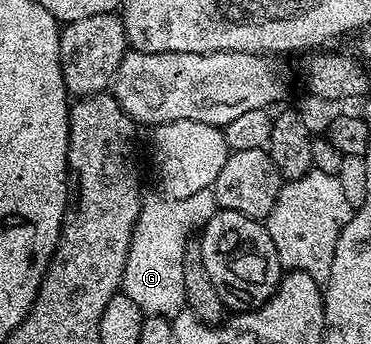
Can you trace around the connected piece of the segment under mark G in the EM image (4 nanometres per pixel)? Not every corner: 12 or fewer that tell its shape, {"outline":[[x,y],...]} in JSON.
{"outline":[[212,188],[142,200],[121,289],[142,313],[186,308],[193,229]]}

